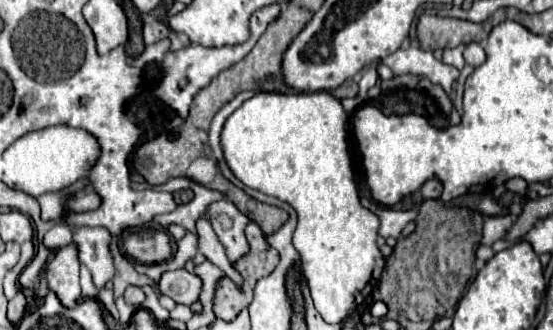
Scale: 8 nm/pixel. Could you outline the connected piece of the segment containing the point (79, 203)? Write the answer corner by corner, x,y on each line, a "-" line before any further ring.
89,191
75,199
73,197
65,199
65,209
71,209
71,211
89,211
95,207
99,207
99,195
95,195
95,191

